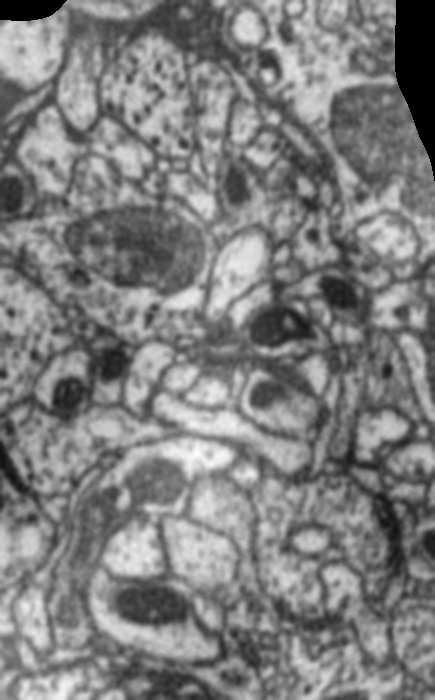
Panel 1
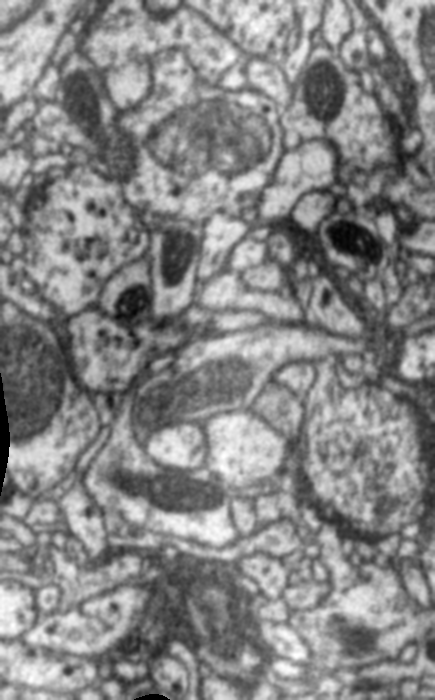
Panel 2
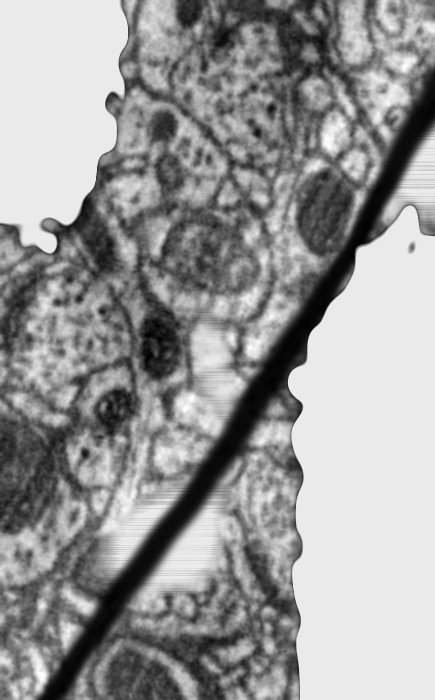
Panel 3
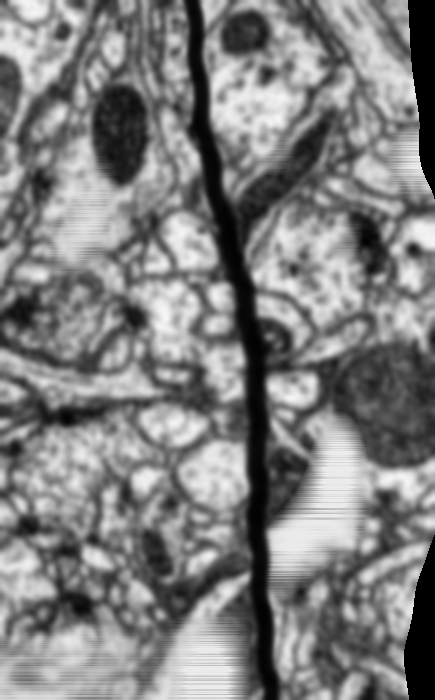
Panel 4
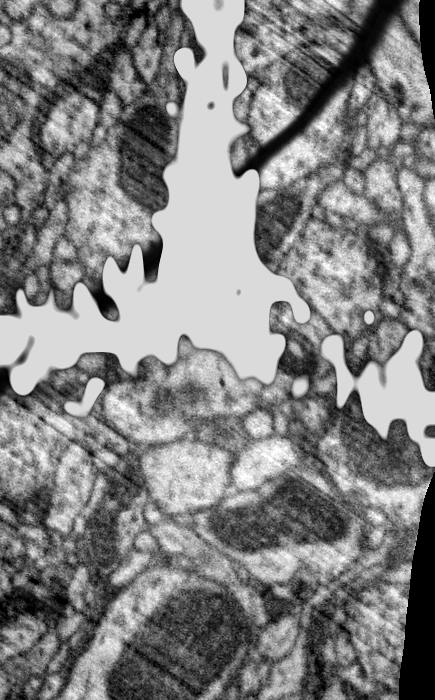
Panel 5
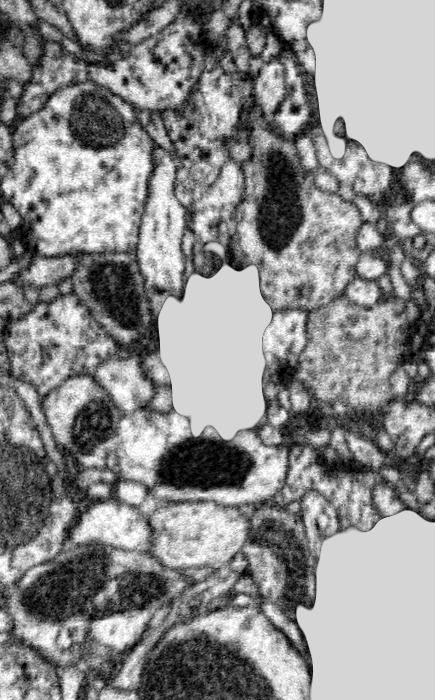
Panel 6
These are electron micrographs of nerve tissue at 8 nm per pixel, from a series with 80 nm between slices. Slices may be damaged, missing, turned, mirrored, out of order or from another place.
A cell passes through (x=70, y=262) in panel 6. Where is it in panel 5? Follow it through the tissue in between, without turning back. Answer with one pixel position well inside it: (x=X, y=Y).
(x=335, y=198)

